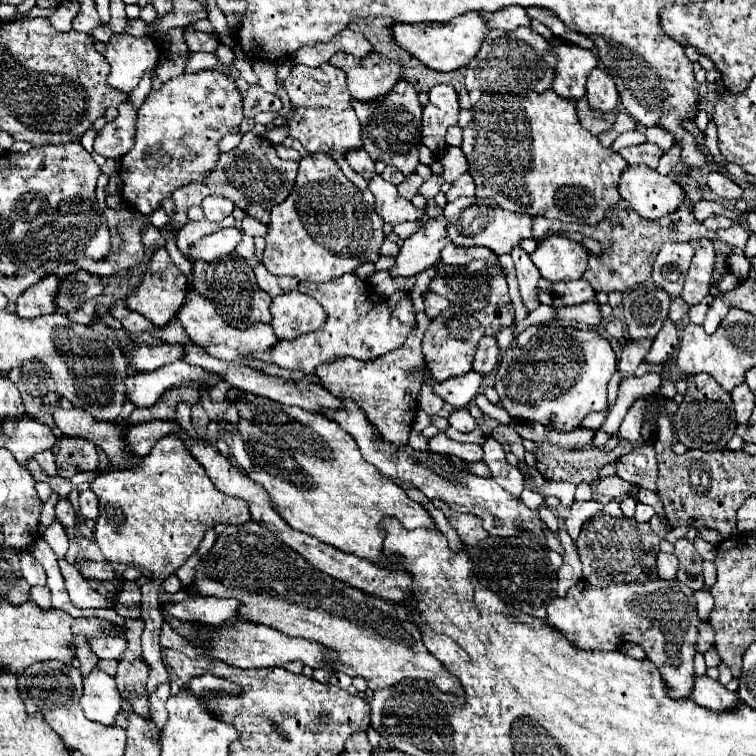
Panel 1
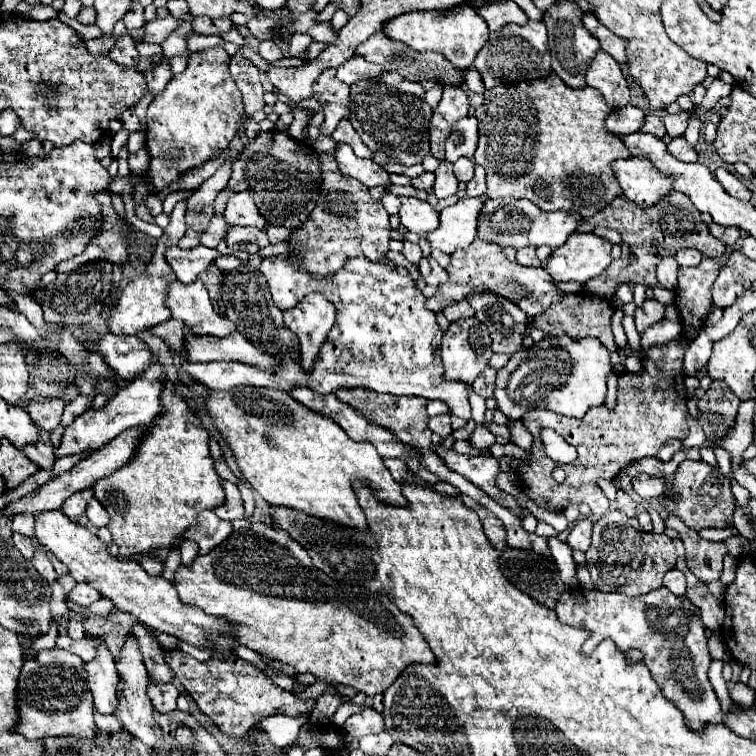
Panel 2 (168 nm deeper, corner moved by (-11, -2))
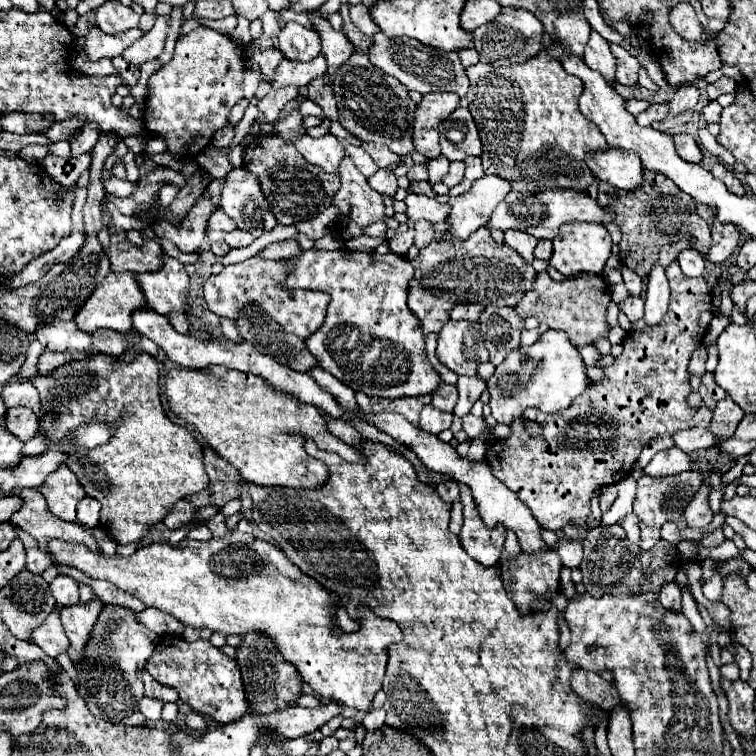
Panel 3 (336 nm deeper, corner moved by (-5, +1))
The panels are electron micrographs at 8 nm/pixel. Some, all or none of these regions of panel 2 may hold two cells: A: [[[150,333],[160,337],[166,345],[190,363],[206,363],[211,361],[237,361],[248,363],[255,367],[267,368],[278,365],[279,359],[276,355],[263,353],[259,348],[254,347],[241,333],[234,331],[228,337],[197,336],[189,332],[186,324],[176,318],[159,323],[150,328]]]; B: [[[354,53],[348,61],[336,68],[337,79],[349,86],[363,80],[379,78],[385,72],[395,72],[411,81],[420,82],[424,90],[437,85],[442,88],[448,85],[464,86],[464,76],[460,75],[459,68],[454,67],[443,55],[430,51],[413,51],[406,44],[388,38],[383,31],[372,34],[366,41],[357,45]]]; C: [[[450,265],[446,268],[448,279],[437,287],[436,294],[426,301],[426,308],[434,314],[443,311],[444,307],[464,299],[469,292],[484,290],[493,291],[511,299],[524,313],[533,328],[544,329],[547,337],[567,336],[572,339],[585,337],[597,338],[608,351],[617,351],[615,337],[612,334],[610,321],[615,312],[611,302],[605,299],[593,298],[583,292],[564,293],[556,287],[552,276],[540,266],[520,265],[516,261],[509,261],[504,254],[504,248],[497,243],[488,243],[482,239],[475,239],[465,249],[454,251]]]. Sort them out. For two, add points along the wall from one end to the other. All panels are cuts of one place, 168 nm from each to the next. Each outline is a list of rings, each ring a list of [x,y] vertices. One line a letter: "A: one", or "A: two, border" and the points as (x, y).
A: two, border (186, 327), (183, 333), (185, 354), (182, 356)
B: two, border (355, 55), (360, 54), (370, 62), (376, 62), (385, 71)
C: two, border (567, 294), (558, 302), (553, 303), (542, 314), (537, 314), (530, 319)

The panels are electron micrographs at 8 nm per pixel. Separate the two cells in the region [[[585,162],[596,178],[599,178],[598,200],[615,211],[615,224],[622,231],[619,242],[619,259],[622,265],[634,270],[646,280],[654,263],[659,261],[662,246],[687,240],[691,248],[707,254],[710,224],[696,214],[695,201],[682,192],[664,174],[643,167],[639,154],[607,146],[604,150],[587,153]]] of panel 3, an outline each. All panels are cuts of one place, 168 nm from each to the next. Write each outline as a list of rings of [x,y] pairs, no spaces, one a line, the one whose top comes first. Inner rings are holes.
[[[607,146],[604,150],[587,153],[585,162],[596,178],[622,190],[635,190],[644,180],[643,165],[639,154]]]
[[[643,167],[644,180],[635,190],[622,190],[606,182],[599,182],[598,200],[603,206],[611,206],[615,211],[615,224],[622,231],[619,242],[619,259],[622,265],[634,270],[646,280],[654,263],[659,261],[662,246],[668,243],[687,240],[691,248],[707,254],[710,224],[696,214],[695,201],[682,192],[664,174]]]

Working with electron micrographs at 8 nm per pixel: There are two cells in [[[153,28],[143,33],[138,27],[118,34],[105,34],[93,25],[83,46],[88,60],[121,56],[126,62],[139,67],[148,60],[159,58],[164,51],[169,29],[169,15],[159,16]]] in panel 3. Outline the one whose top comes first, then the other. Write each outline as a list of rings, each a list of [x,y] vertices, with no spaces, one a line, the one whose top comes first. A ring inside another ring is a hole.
[[[169,15],[156,17],[153,28],[122,52],[121,58],[129,64],[139,67],[148,60],[159,58],[164,51],[171,18]]]
[[[93,25],[89,30],[83,50],[88,60],[92,62],[101,58],[115,58],[121,56],[122,52],[134,44],[135,40],[139,40],[142,35],[143,32],[138,27],[118,34],[105,34],[98,26]]]

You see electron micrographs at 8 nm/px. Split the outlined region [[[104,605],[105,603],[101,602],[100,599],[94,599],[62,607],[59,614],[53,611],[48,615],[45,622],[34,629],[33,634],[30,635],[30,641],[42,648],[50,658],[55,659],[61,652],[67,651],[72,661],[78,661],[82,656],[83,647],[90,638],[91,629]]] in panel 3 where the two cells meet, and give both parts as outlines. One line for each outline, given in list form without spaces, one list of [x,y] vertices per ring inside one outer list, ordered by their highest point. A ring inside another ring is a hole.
[[[94,599],[65,606],[60,610],[59,618],[69,640],[67,654],[72,661],[78,661],[81,658],[83,647],[90,638],[91,629],[104,605],[105,603],[100,599]]]
[[[58,612],[50,613],[46,621],[34,629],[30,641],[42,648],[50,658],[55,659],[61,652],[68,651],[69,640]]]

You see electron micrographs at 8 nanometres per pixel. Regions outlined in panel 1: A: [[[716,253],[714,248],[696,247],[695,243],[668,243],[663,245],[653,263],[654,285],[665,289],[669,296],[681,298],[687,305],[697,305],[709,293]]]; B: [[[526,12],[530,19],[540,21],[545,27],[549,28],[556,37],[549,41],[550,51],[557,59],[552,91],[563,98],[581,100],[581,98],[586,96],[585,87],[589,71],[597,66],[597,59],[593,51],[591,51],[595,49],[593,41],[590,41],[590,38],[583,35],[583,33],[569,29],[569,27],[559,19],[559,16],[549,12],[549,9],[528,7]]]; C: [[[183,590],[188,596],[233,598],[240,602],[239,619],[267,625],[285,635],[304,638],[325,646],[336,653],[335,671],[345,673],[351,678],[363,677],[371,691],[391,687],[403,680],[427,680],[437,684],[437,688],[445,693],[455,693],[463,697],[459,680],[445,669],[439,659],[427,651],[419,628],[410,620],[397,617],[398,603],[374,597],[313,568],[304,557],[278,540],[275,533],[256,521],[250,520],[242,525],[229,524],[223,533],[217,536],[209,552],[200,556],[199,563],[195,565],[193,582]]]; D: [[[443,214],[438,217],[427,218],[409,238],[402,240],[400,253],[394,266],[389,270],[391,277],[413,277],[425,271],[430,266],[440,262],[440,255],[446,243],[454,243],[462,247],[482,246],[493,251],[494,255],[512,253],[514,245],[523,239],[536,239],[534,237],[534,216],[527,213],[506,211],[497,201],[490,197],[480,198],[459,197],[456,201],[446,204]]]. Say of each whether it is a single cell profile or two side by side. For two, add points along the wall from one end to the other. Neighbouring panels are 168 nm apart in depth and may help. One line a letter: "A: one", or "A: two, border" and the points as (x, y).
A: two, border (696, 247), (686, 271), (680, 290), (680, 297)
B: two, border (556, 38), (563, 38), (590, 50)
C: one
D: two, border (442, 214), (447, 221), (446, 228), (451, 241)

